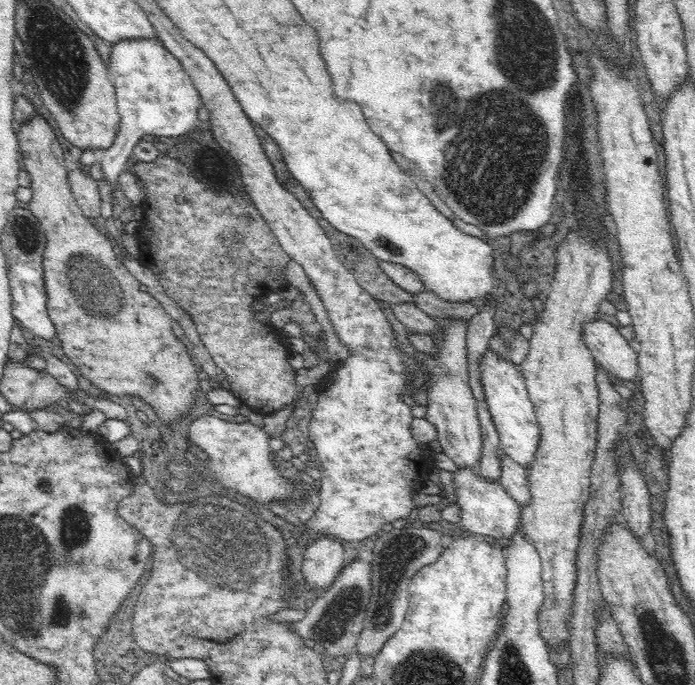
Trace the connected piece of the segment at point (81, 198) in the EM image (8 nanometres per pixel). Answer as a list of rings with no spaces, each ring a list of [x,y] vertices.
[[[78,168],[69,171],[69,185],[76,195],[76,204],[85,217],[92,219],[102,217],[102,198],[98,189],[98,181],[92,179],[86,171]]]

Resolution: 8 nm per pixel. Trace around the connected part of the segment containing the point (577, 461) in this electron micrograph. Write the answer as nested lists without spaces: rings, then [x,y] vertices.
[[[572,236],[568,242],[564,242],[560,247],[560,256],[558,256],[558,260],[560,260],[560,266],[558,266],[558,274],[556,274],[556,278],[554,278],[554,282],[552,282],[552,290],[554,290],[554,292],[550,294],[550,300],[546,302],[546,310],[544,310],[546,314],[542,314],[542,318],[540,318],[540,322],[538,322],[538,326],[536,326],[536,334],[532,334],[531,336],[532,340],[530,340],[530,344],[532,344],[532,350],[530,350],[528,358],[526,358],[526,362],[520,364],[522,374],[524,375],[524,382],[526,383],[526,387],[528,387],[528,394],[534,405],[536,418],[538,419],[538,422],[540,422],[541,430],[540,446],[538,446],[534,460],[528,465],[531,501],[522,509],[521,522],[524,522],[524,526],[526,526],[526,534],[524,534],[526,535],[526,538],[527,536],[530,536],[530,538],[536,542],[535,548],[539,551],[543,565],[542,582],[543,590],[546,591],[546,596],[544,596],[545,606],[538,616],[539,634],[542,635],[542,638],[548,640],[550,644],[556,644],[556,646],[560,646],[560,642],[566,640],[566,638],[570,636],[570,634],[568,634],[570,628],[568,628],[568,620],[566,620],[566,618],[568,618],[568,612],[572,612],[573,609],[573,594],[578,573],[576,558],[580,545],[580,530],[582,530],[582,524],[584,524],[585,504],[588,502],[588,498],[590,498],[590,492],[592,492],[592,487],[590,487],[592,486],[590,476],[592,476],[592,468],[594,468],[594,462],[596,462],[596,456],[598,456],[596,450],[598,450],[598,414],[600,414],[600,397],[598,397],[598,394],[600,394],[600,391],[598,391],[598,383],[596,383],[596,362],[595,358],[592,358],[593,354],[591,353],[591,350],[586,347],[584,337],[580,330],[586,322],[597,318],[596,314],[599,312],[598,304],[605,300],[609,292],[612,292],[612,284],[614,284],[614,278],[612,277],[612,262],[610,262],[610,258],[606,256],[604,246],[602,246],[600,240],[594,240],[594,242],[592,242],[590,238],[580,240],[580,238]]]

